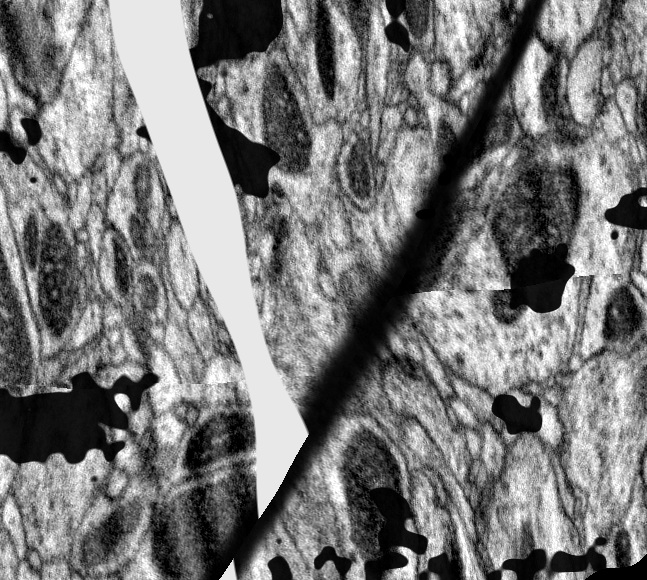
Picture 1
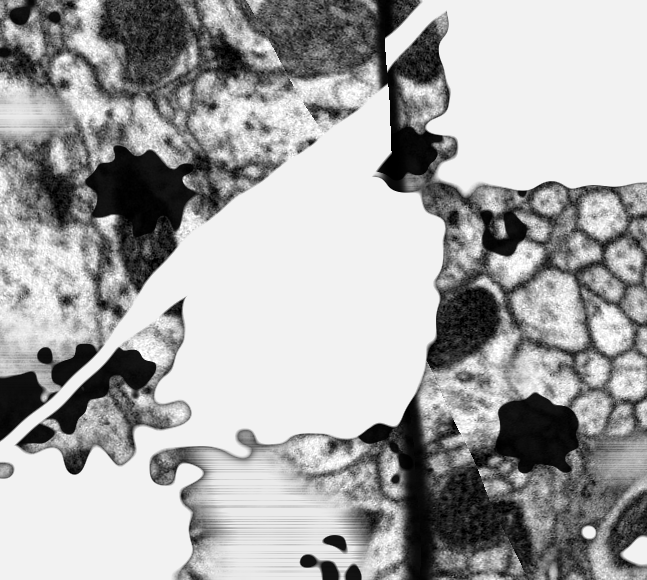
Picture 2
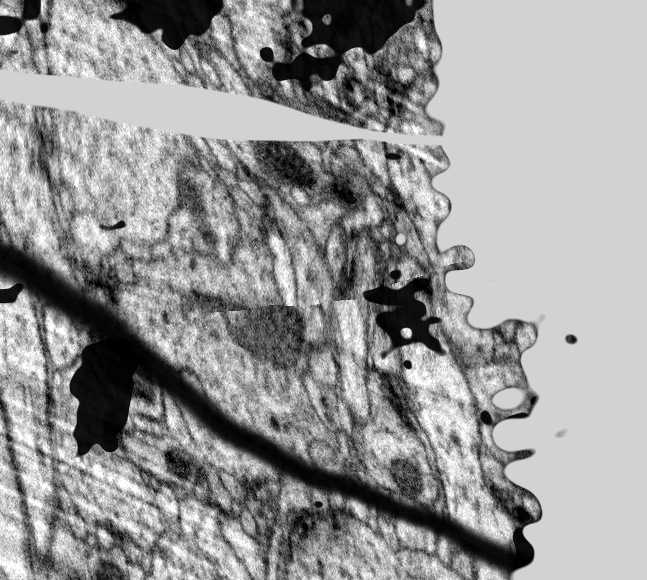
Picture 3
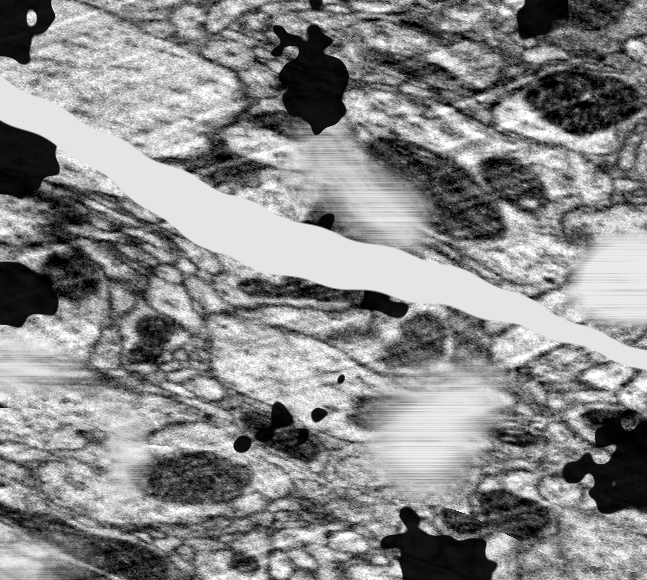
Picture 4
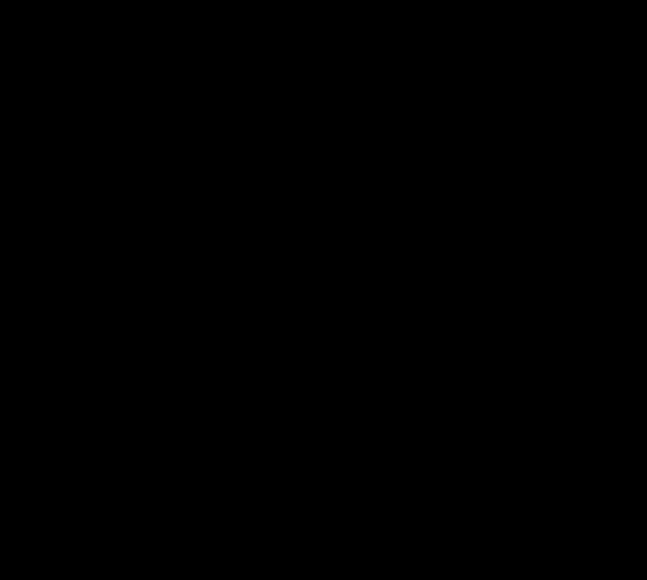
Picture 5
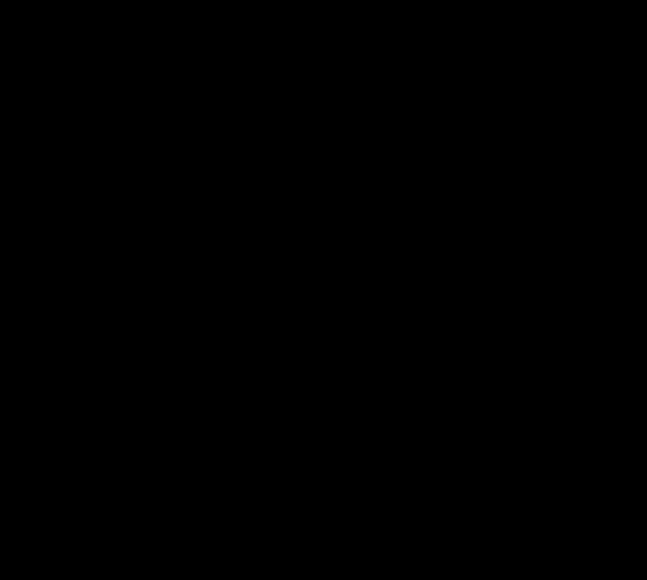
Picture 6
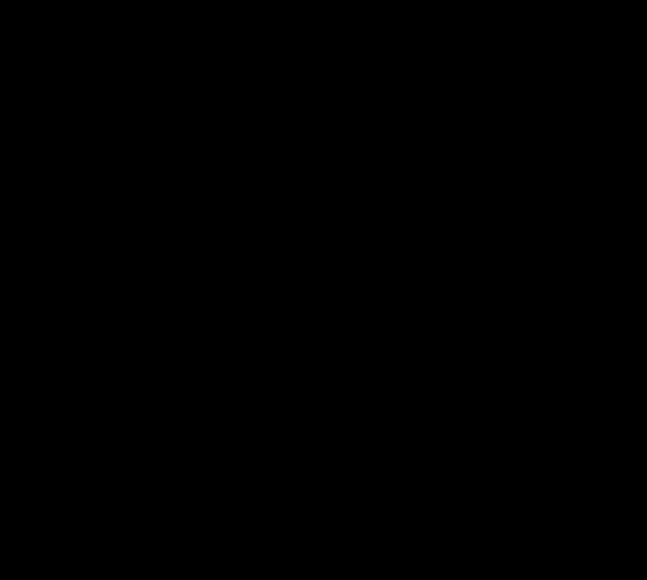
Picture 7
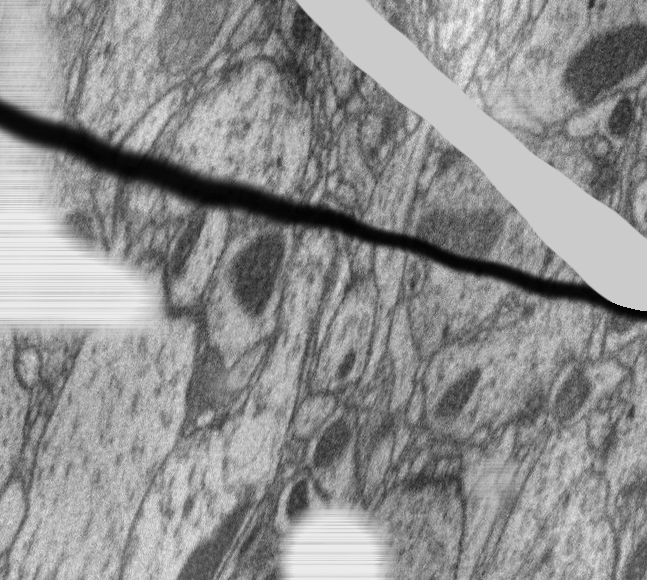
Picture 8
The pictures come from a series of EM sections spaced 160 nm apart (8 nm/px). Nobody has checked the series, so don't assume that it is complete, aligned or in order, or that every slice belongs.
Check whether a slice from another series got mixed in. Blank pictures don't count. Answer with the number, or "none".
2

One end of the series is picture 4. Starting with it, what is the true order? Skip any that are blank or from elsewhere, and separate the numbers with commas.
4, 1, 8, 3

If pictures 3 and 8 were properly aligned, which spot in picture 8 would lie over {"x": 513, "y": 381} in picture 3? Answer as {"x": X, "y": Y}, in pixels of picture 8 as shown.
{"x": 228, "y": 283}

